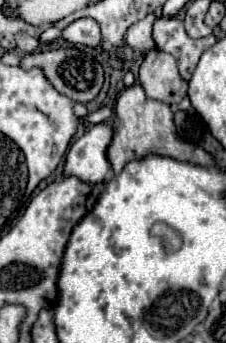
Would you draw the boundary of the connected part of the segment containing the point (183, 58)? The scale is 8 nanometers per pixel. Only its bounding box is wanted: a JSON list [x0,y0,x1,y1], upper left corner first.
[153,18,205,80]

